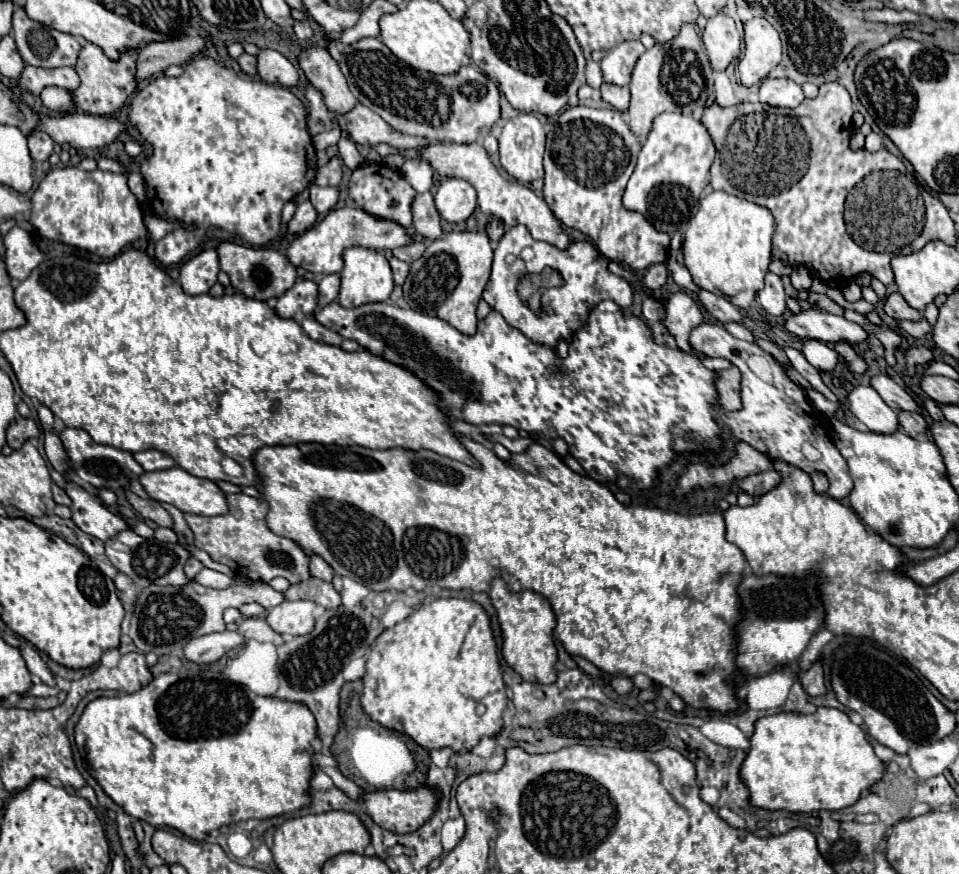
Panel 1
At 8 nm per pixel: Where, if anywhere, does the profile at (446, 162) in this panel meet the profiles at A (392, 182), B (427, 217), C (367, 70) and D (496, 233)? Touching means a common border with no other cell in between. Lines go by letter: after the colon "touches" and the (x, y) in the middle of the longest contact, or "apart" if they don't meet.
A: apart
B: apart
C: touches (459, 143)
D: touches (499, 219)

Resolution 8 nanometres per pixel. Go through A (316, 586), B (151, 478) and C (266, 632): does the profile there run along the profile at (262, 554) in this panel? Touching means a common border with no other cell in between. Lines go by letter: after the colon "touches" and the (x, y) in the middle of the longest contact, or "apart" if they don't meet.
A: touches (300, 581)
B: touches (211, 515)
C: apart

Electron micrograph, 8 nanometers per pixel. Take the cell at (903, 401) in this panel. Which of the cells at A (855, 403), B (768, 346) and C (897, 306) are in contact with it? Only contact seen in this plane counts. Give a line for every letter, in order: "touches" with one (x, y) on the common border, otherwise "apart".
A: touches (882, 399)
B: apart
C: apart

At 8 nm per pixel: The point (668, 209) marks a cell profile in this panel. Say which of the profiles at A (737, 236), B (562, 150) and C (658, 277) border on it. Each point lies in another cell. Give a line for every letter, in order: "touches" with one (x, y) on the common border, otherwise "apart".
A: touches (695, 212)
B: touches (638, 211)
C: apart

